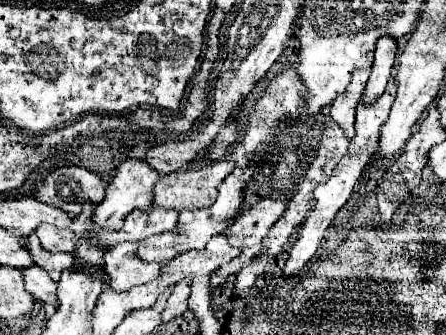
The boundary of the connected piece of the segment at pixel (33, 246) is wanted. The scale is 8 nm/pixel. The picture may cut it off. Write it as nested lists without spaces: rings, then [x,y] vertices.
[[[35,233],[23,237],[23,245],[27,245],[27,251],[31,253],[33,261],[35,261],[41,269],[45,269],[53,281],[59,281],[61,271],[63,271],[63,269],[69,269],[71,263],[73,263],[73,261],[71,261],[71,259],[73,259],[71,253],[55,253],[55,255],[53,255],[53,253],[49,253],[49,251],[43,251],[43,249],[39,247],[39,241],[37,241]]]

